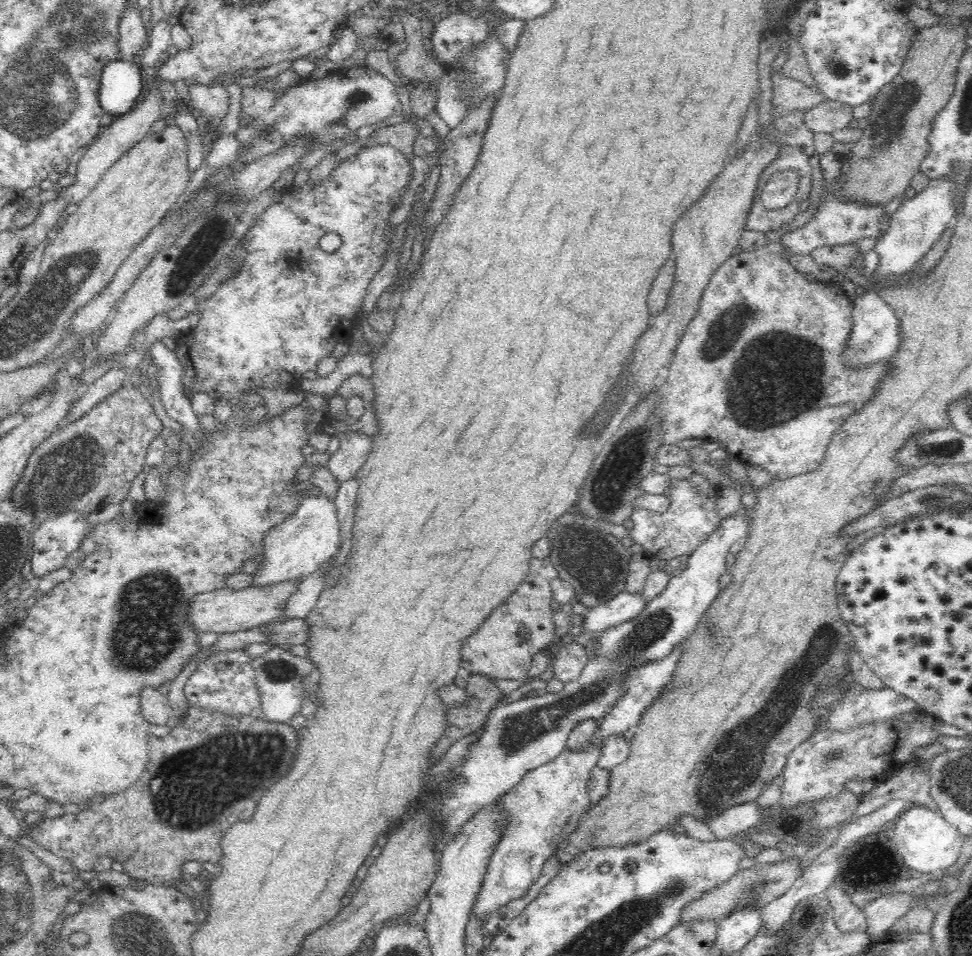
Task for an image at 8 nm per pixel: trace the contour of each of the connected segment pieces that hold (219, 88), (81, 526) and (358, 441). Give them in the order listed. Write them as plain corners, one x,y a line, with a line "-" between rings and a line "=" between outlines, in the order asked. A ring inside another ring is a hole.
191,83
189,85
190,100
192,106
197,108
201,115
201,124
218,126
226,112
228,112
228,90
222,84
200,84
=
75,510
60,512
40,524
31,535
31,572
35,577
46,577
49,572
64,567
67,556
80,549
84,537
93,531
85,521
89,514
=
346,431
340,436
339,449
329,458
329,472
342,484
354,477
368,460
372,438
356,431

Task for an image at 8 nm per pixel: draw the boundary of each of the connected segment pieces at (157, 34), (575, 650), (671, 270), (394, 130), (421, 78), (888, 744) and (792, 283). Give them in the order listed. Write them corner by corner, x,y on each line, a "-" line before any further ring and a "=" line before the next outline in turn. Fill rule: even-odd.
171,15
168,19
161,19
154,26
150,26
147,44
143,48
143,66
156,69
159,62
166,56
168,46
172,45
171,28
178,24
178,16
=
575,642
566,643
556,653
554,677
564,683
576,680
588,662
585,647
=
671,254
669,259
660,268
651,289
648,293
648,308
652,316
661,313
666,308
673,284
675,281
676,255
=
410,118
405,123
396,123
394,126
384,126
374,131
365,141
363,147
378,146
378,144
389,144
399,150
412,162
415,154
413,152
414,138
421,133
419,128
=
392,8
390,21
401,22
405,30
407,45
394,59
390,60
393,70
402,78
416,80
424,84
437,84
445,66
428,56
422,43
422,24
420,19
411,15
409,11
=
918,711
918,713
920,713
920,718
914,720
914,722
906,722
896,716
894,720
888,720
888,722
860,724
855,728
840,730
840,732
819,728
810,738
807,738
800,746
789,753
786,766
782,772
784,784
781,786
781,802
776,813
771,815
772,818
780,818
778,814
782,810
787,815
789,809
793,809
800,803
816,804
816,801
820,799
831,799
833,796
839,795
839,792
846,789
846,782
851,778
857,778
858,780
872,778
874,784
881,783
896,774
900,769
905,768
908,761
918,759
914,755
914,750
919,746
936,742
936,738
940,735
933,727
938,718
931,714
925,714
925,712
=
776,241
766,243
756,250
744,250
740,254
731,256
714,272
708,286
704,289
700,306
692,323
686,329
681,344
675,351
675,357
668,369
665,383
658,388
658,398
655,399
655,415
659,418
661,432
663,432
663,444
675,444
684,438
701,438
704,442
718,442
725,448
729,456
744,464
754,464
762,467
776,480
786,480
808,472
813,472
820,467
828,444
834,434
840,430
840,426
854,416
856,412
864,410
867,403
879,392
882,382
890,376
891,362
876,362
874,366
868,366
863,370
855,370
843,364
843,353
849,347
849,339
852,335
852,301
842,289
842,279
829,282
810,282
804,278
804,273
792,267
788,262
789,255
783,246

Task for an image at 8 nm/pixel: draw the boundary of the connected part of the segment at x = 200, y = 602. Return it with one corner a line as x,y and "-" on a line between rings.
290,579
266,586
250,586
243,589
224,587
215,591
203,592
187,604
189,620
198,634
205,632
231,633
239,630
256,629
269,622
282,619
282,614
290,596
298,592
302,580

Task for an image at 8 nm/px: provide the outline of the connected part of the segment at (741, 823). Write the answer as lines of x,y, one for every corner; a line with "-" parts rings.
746,801
746,804
724,810
720,816
710,817
705,824
718,839
731,839
743,835
760,822
762,818
757,801

